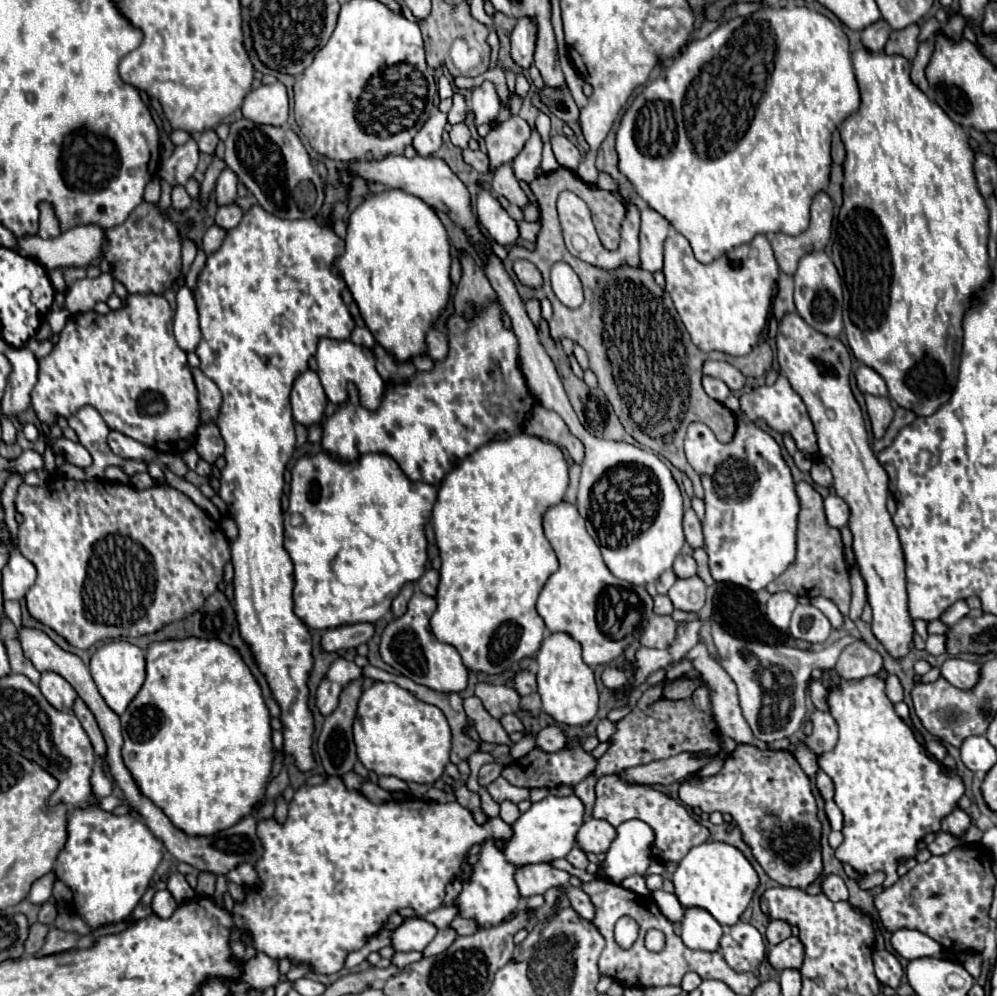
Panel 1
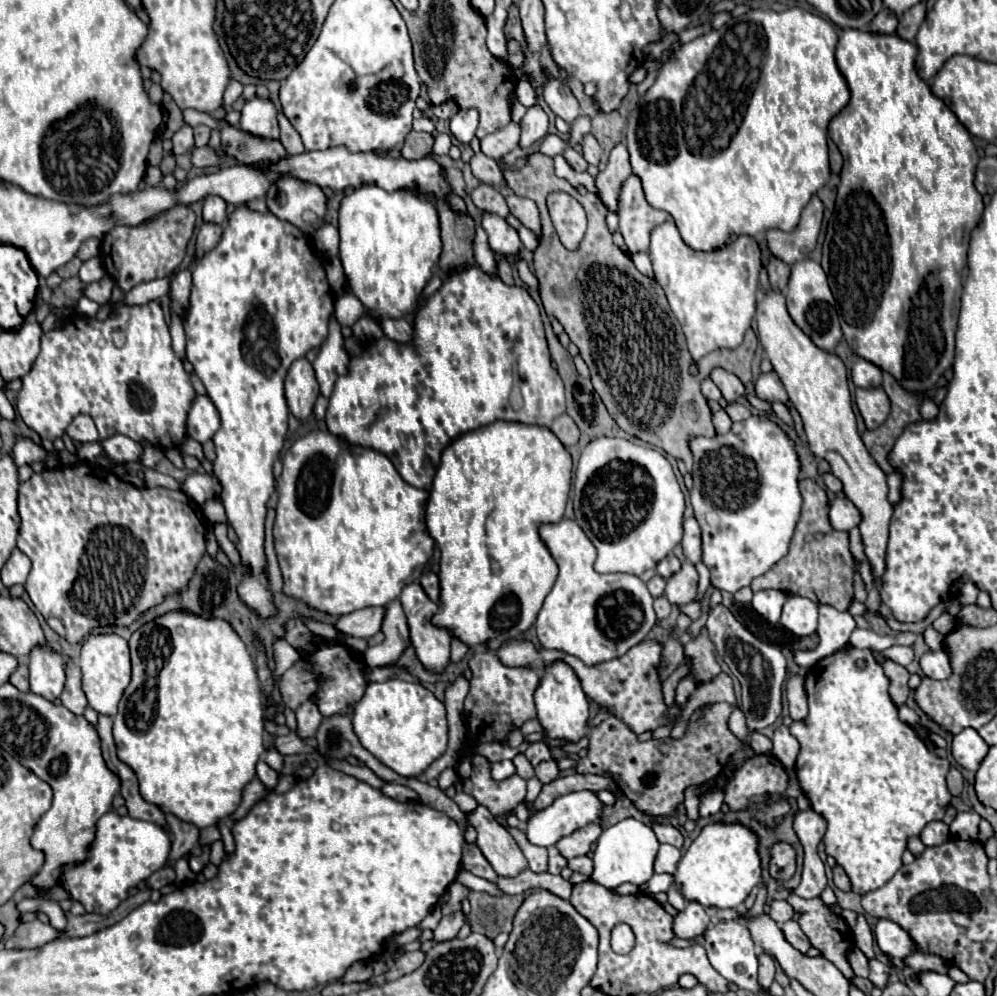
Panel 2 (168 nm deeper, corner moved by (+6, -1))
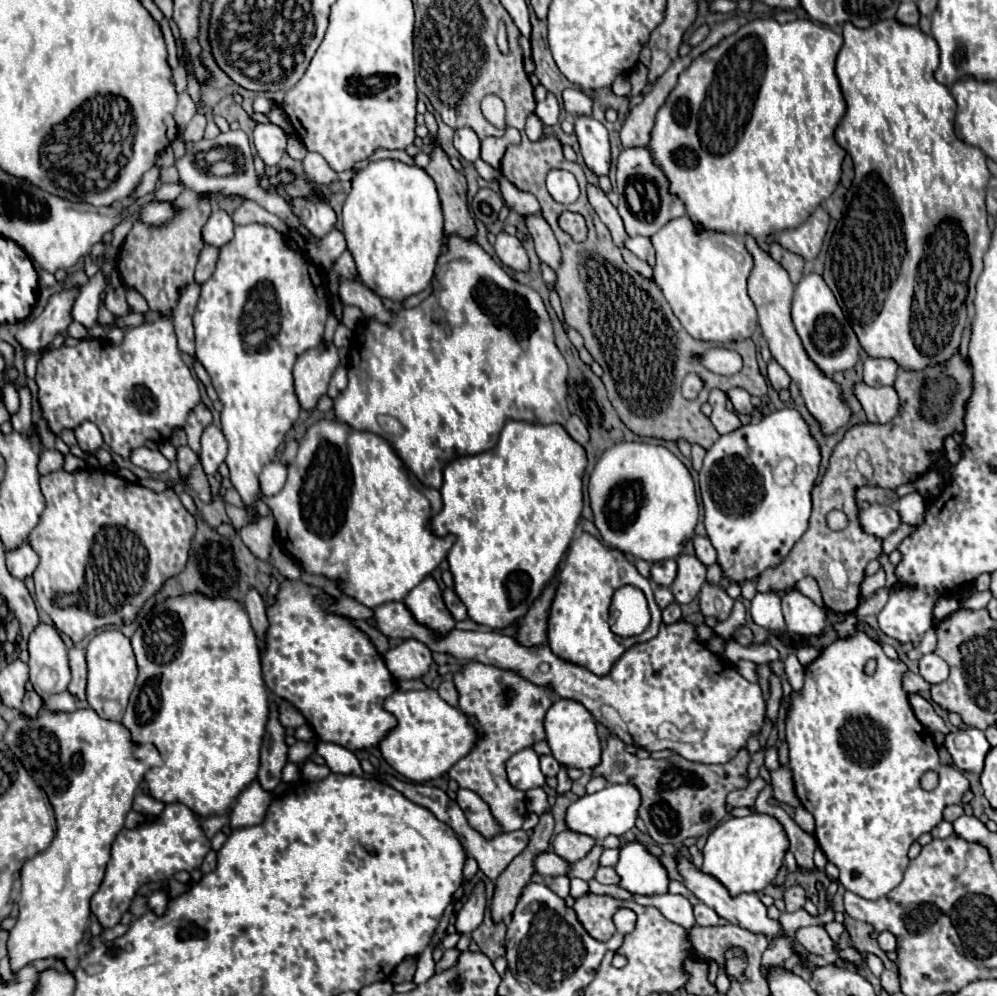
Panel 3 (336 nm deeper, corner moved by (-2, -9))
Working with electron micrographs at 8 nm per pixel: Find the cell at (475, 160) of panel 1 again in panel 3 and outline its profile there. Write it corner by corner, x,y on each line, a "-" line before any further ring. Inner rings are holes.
499,174
497,178
499,182
499,188
501,188
501,194
503,194
503,200
505,204
517,212
519,216
529,216
529,214
541,214
541,208
539,208
539,202
533,194
529,192
521,192
517,186
513,186
503,174

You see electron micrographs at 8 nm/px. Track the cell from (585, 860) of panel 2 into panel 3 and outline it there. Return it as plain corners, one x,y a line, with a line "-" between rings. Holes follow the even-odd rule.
599,866
597,874
595,874
595,880
601,882
601,884
617,884
617,874
613,872
613,868

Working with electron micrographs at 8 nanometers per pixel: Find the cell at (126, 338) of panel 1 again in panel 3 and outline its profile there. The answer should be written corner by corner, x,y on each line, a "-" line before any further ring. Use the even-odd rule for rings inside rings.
163,316
155,322
127,330
121,344
111,344
107,340
79,340
77,346
63,344
45,350
37,362
37,402
41,416
47,420
47,426
55,436
61,436
63,430
75,430
81,422
91,420
101,430
111,452
127,458
133,448
139,448
145,442
167,442
173,430
185,426
189,412
201,402
201,394
197,380
177,348
173,324

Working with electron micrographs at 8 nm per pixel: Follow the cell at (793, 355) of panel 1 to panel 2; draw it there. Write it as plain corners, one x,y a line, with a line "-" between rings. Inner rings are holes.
769,288
767,292
763,292
761,300
757,302
755,320
759,342
769,362
773,364
773,370
779,374
789,400
801,414
811,452
831,464
831,472
843,482
845,496
863,514
859,530
865,542
865,554
873,566
873,574
881,576
885,570
885,550
893,508
887,500
887,476
871,458
857,432
845,364
835,354
817,348
809,340
809,336
805,336
795,326
785,308
785,296
783,292
777,292
777,288

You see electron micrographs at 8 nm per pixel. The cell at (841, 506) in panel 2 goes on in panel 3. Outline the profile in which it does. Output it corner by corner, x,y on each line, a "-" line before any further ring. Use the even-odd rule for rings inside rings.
873,502
869,504
869,508
859,512
859,524
863,532
873,534
877,538
885,538
901,524
901,520
893,506
883,506
883,504

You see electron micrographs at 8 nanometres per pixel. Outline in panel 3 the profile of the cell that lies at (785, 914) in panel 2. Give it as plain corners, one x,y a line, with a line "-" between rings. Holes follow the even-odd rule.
791,886
787,888
783,900
785,900
785,912
797,912
805,904
805,892
799,886

